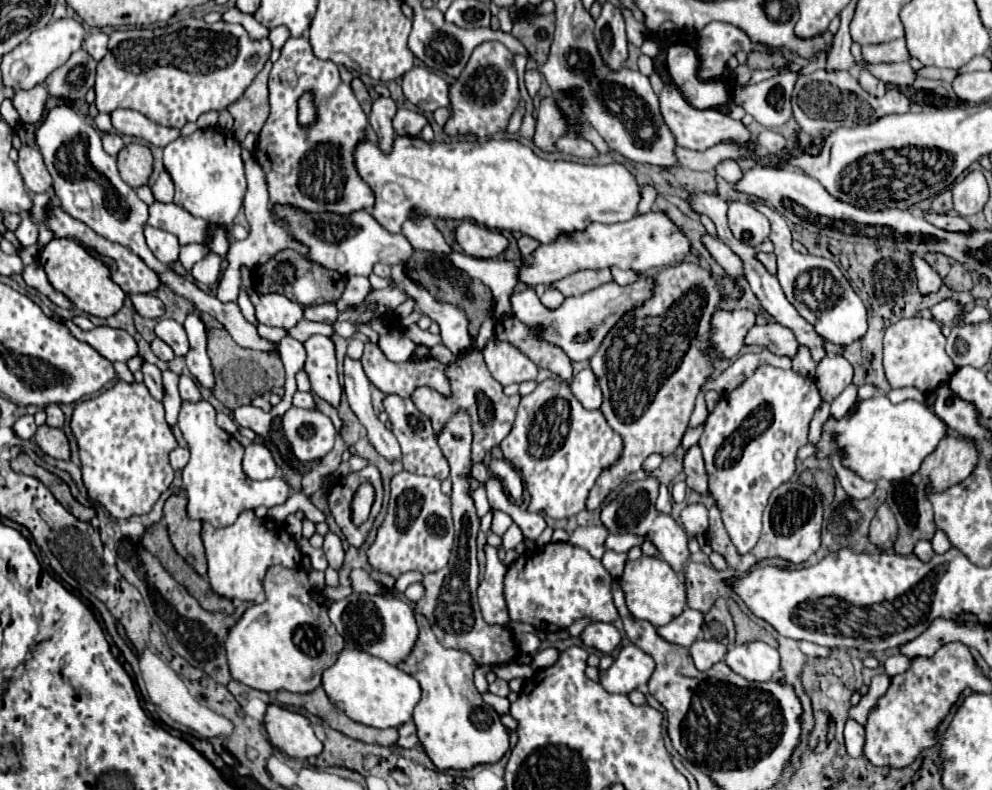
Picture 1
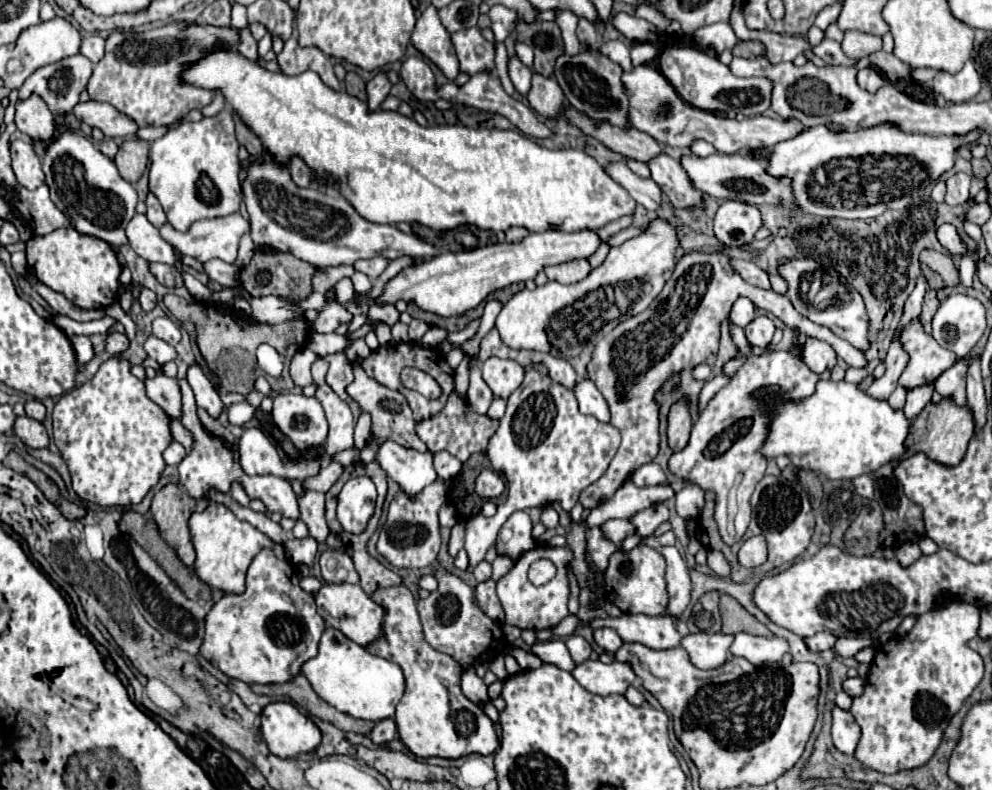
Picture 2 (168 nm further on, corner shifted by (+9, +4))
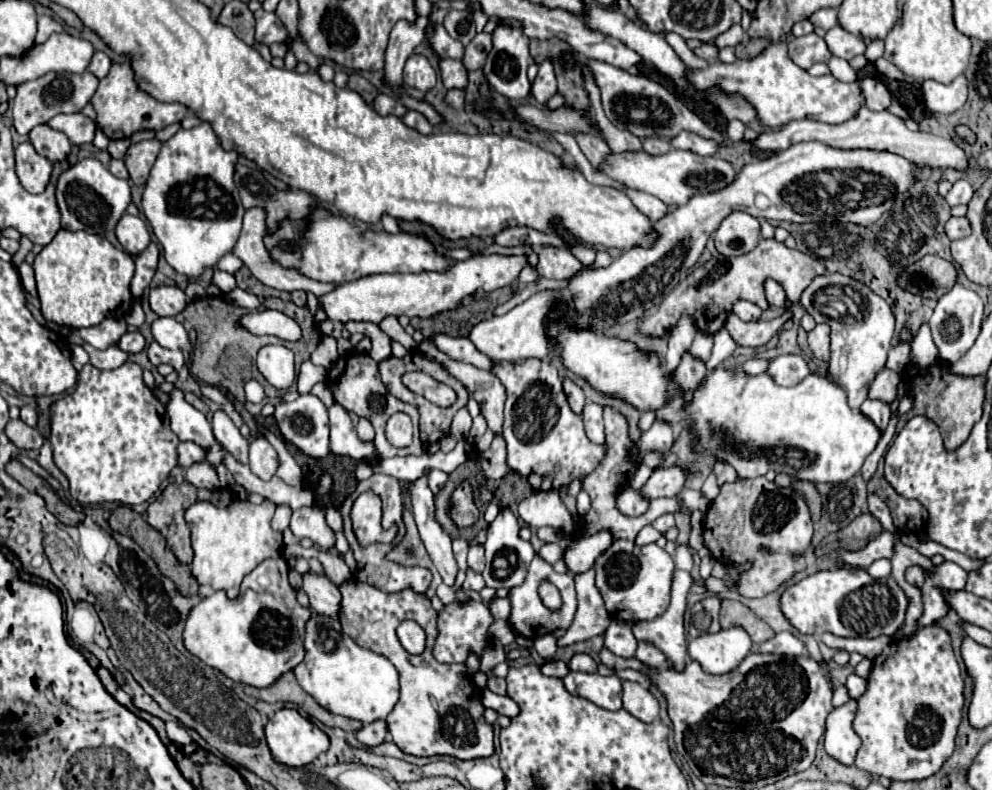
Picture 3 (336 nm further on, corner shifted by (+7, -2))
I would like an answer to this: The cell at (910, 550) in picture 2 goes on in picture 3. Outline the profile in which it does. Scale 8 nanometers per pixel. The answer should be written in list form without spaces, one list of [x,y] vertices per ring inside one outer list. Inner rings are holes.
[[[915,565],[915,567],[909,567],[909,569],[905,571],[905,579],[907,579],[907,583],[911,583],[911,585],[923,587],[923,583],[925,583],[925,571],[923,571],[923,569],[917,569],[917,565]]]

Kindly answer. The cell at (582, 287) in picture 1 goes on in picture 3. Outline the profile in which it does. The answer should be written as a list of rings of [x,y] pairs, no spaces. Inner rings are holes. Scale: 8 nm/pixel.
[[[539,247],[537,251],[539,263],[537,273],[547,279],[569,279],[573,277],[583,265],[579,259],[575,259],[565,247]]]

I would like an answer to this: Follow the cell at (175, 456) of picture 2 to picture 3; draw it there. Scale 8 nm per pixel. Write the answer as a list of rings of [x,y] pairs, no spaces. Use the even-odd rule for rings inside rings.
[[[193,441],[179,443],[177,451],[179,451],[179,465],[183,465],[183,467],[191,467],[193,463],[205,461],[205,457],[207,457],[207,447],[201,447]]]

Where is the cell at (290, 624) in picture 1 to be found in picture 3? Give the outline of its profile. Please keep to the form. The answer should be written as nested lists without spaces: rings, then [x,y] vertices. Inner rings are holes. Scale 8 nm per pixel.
[[[283,557],[265,559],[259,563],[241,583],[241,593],[237,599],[229,599],[223,591],[215,591],[213,595],[201,599],[185,621],[183,629],[183,645],[189,653],[199,657],[209,667],[221,671],[225,677],[253,687],[265,687],[277,681],[277,677],[285,671],[295,669],[303,657],[303,639],[305,639],[305,621],[311,617],[309,609],[301,607],[295,599],[295,591],[287,581],[287,561]]]

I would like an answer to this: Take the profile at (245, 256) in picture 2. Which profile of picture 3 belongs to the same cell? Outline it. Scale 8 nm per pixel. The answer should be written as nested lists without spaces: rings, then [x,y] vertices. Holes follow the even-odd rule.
[[[227,253],[227,255],[217,263],[217,267],[219,267],[221,271],[227,271],[227,273],[237,273],[237,269],[243,267],[243,261],[241,261],[239,257],[235,257],[233,253]]]

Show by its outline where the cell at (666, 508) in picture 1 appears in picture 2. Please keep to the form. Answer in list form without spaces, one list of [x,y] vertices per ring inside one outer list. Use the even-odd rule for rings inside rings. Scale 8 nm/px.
[[[657,503],[655,507],[637,511],[635,515],[631,515],[631,525],[635,527],[635,533],[639,537],[649,537],[653,535],[653,531],[663,523],[669,521],[669,509],[663,503]]]

